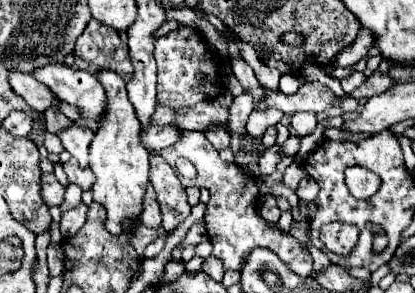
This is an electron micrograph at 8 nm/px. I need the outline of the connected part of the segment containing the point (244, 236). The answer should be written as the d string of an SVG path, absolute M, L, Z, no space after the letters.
M182 130L182 136L178 144L165 148L160 152L168 164L175 164L175 159L183 156L188 158L198 174L191 179L191 186L208 188L210 190L210 202L204 214L208 238L214 246L212 256L218 256L224 262L226 270L240 270L244 262L244 254L248 254L256 246L264 246L274 250L288 266L300 276L310 276L312 272L312 256L302 248L298 240L292 240L292 236L284 236L274 226L268 226L256 210L258 206L258 186L252 176L248 176L244 170L240 170L232 162L222 162L218 152L212 148L212 144L204 138L202 132L194 130Z

